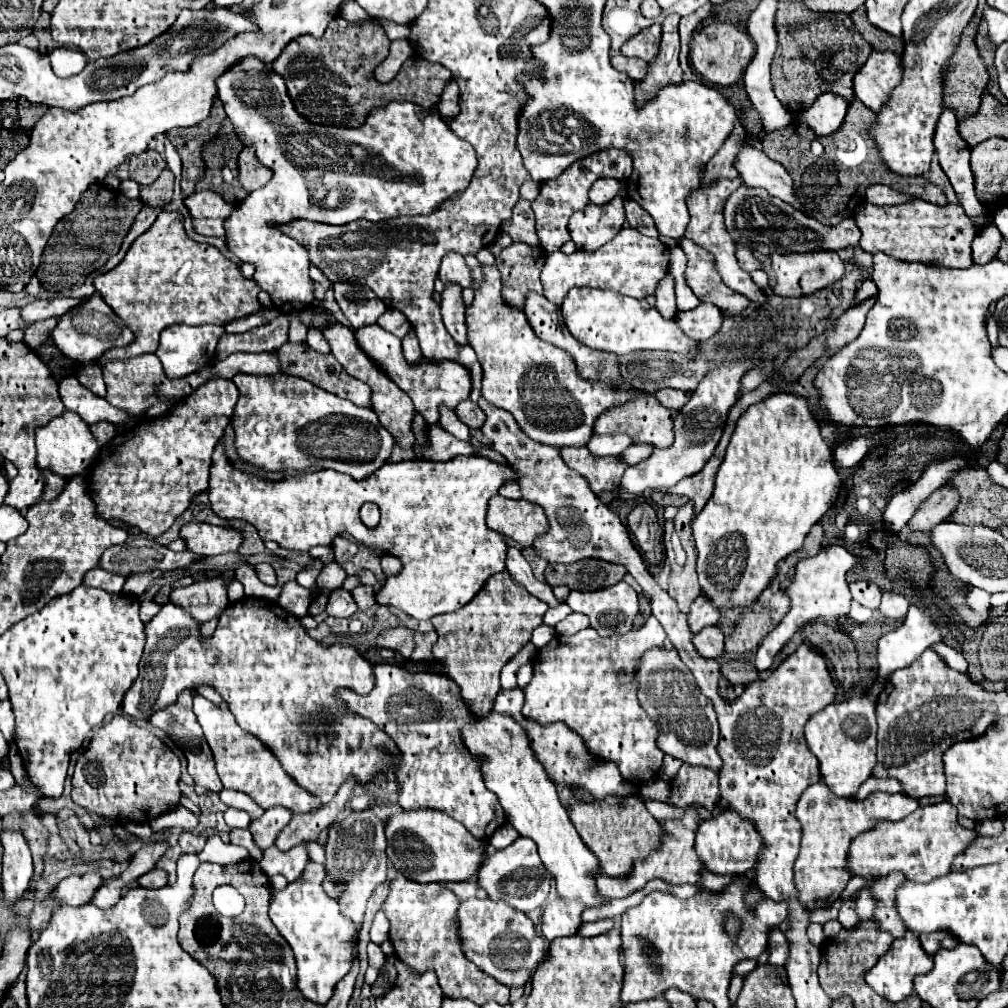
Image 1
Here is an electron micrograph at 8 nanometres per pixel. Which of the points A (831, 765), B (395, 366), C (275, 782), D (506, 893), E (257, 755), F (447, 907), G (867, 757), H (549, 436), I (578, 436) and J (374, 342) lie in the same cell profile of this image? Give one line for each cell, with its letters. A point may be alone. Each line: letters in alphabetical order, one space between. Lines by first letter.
A G
B J
C E
D
F
H I

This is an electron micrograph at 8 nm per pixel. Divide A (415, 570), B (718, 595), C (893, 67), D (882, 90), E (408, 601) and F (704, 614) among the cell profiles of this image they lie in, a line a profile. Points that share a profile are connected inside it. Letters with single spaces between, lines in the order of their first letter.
A E
B
C D
F

